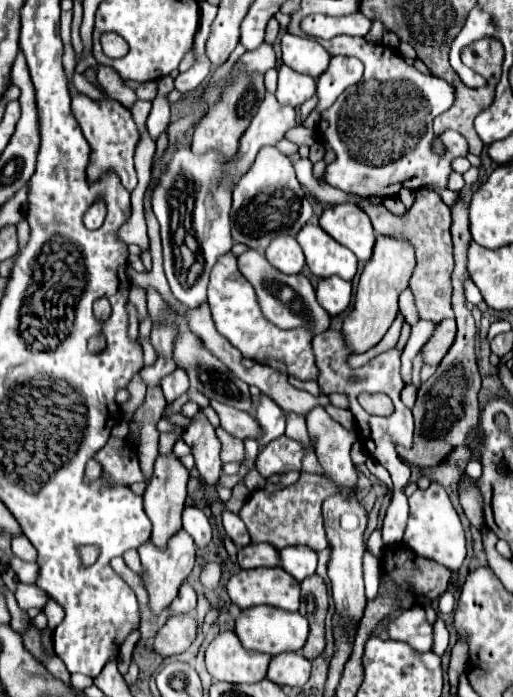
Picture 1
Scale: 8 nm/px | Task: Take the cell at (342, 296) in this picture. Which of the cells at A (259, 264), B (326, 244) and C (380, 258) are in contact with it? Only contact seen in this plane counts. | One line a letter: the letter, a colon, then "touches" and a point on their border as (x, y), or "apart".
A: touches (319, 303)
B: touches (335, 275)
C: touches (349, 307)

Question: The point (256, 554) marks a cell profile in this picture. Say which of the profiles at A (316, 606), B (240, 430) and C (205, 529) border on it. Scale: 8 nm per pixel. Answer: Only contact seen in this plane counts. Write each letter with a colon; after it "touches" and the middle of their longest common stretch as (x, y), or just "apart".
A: apart
B: apart
C: apart

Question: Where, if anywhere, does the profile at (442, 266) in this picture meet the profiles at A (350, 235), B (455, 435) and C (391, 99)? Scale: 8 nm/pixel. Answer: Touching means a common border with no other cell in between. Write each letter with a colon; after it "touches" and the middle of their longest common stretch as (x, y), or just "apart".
A: touches (369, 219)
B: touches (454, 264)
C: touches (426, 187)

